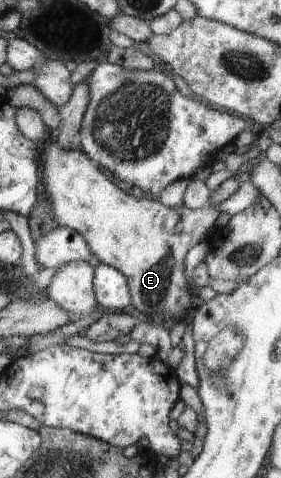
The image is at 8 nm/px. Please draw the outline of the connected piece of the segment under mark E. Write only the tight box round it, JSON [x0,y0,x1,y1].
[39,137,220,324]

